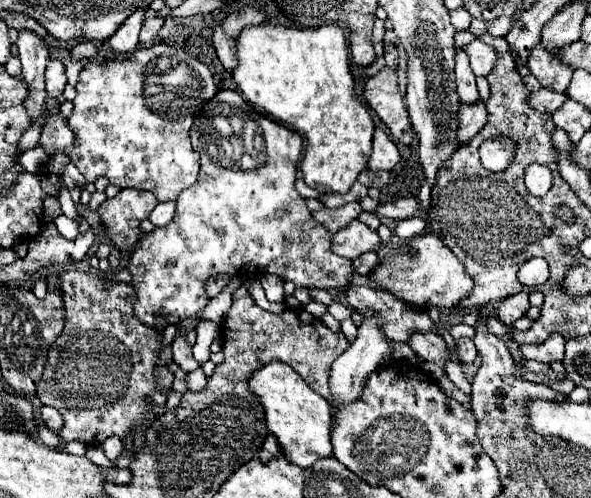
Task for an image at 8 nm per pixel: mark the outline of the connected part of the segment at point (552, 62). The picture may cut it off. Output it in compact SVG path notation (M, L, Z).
M537 45L531 51L527 67L529 67L529 73L537 77L541 87L551 89L555 93L565 93L565 89L569 87L571 75L573 75L573 69L561 63L557 53L553 55L543 45Z

